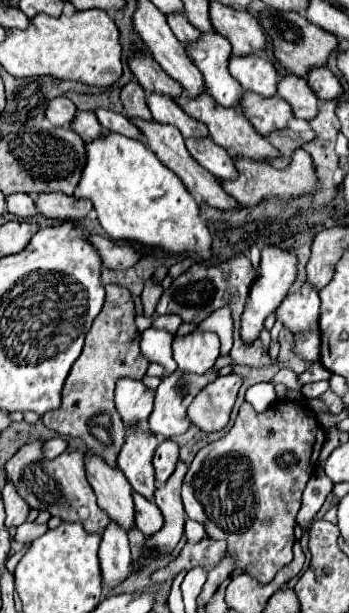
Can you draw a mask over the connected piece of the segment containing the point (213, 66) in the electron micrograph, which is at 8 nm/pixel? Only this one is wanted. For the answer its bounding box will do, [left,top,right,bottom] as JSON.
[186,33,242,107]

